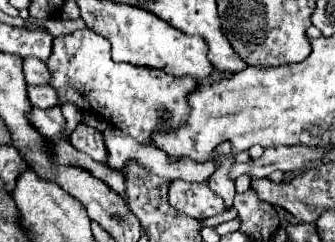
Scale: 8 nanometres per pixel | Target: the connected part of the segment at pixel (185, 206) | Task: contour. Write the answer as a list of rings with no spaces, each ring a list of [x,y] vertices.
[[[174,180],[168,192],[170,204],[196,220],[204,220],[216,214],[226,212],[226,204],[222,204],[222,198],[216,196],[208,184],[192,184],[184,180]]]

